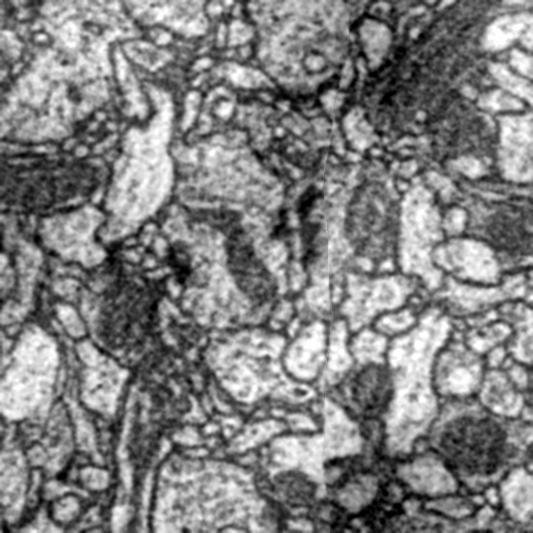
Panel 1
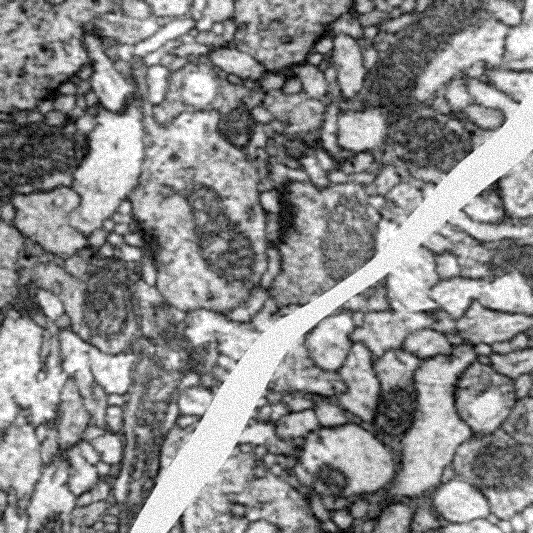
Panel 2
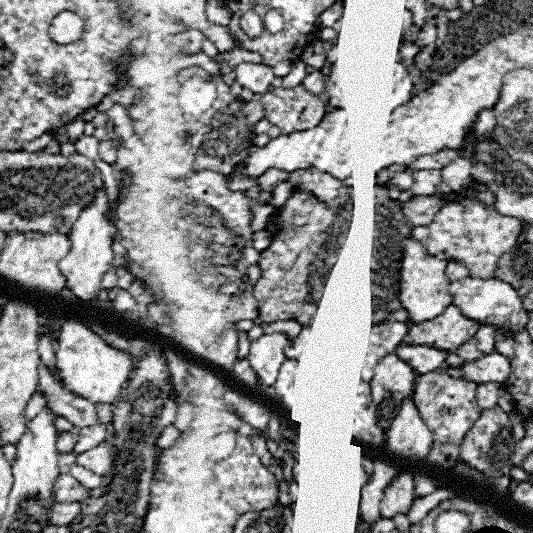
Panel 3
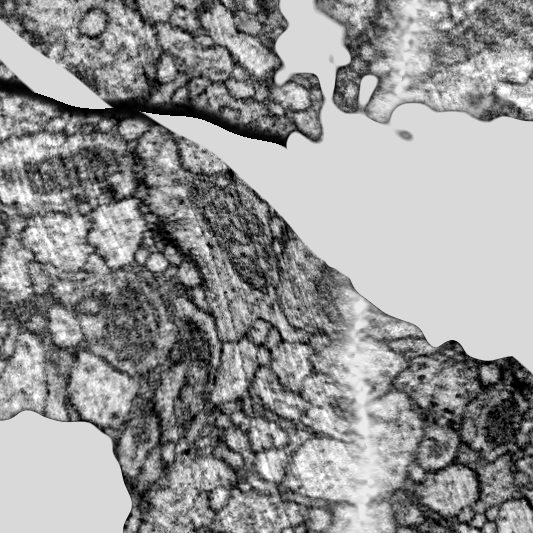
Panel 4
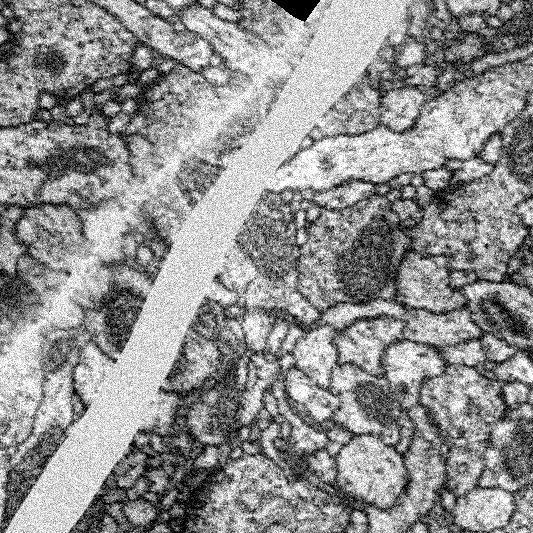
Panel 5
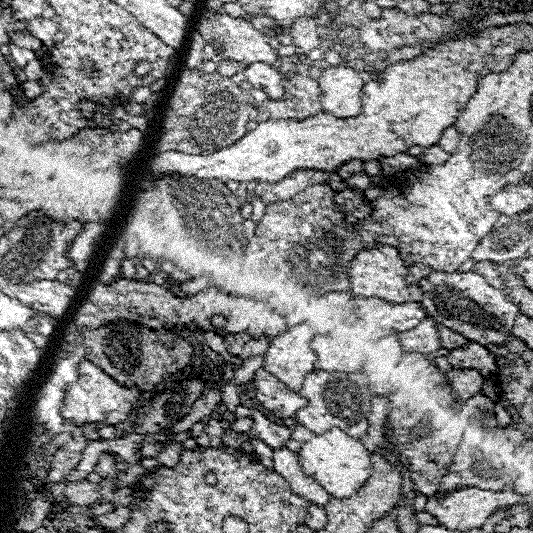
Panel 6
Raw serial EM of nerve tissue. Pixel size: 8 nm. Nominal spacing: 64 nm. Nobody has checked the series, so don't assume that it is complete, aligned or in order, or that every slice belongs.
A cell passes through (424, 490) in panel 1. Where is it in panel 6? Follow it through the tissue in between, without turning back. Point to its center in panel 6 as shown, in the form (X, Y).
(465, 510)

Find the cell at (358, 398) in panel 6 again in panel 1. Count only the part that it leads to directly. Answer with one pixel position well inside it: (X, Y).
(337, 363)

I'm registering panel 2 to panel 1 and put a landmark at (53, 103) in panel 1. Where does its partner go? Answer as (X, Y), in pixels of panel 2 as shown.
(18, 72)

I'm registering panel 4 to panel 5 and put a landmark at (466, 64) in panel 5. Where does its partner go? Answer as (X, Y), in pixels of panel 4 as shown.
(433, 59)

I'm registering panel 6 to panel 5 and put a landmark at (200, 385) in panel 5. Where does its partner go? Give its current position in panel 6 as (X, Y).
(157, 373)

